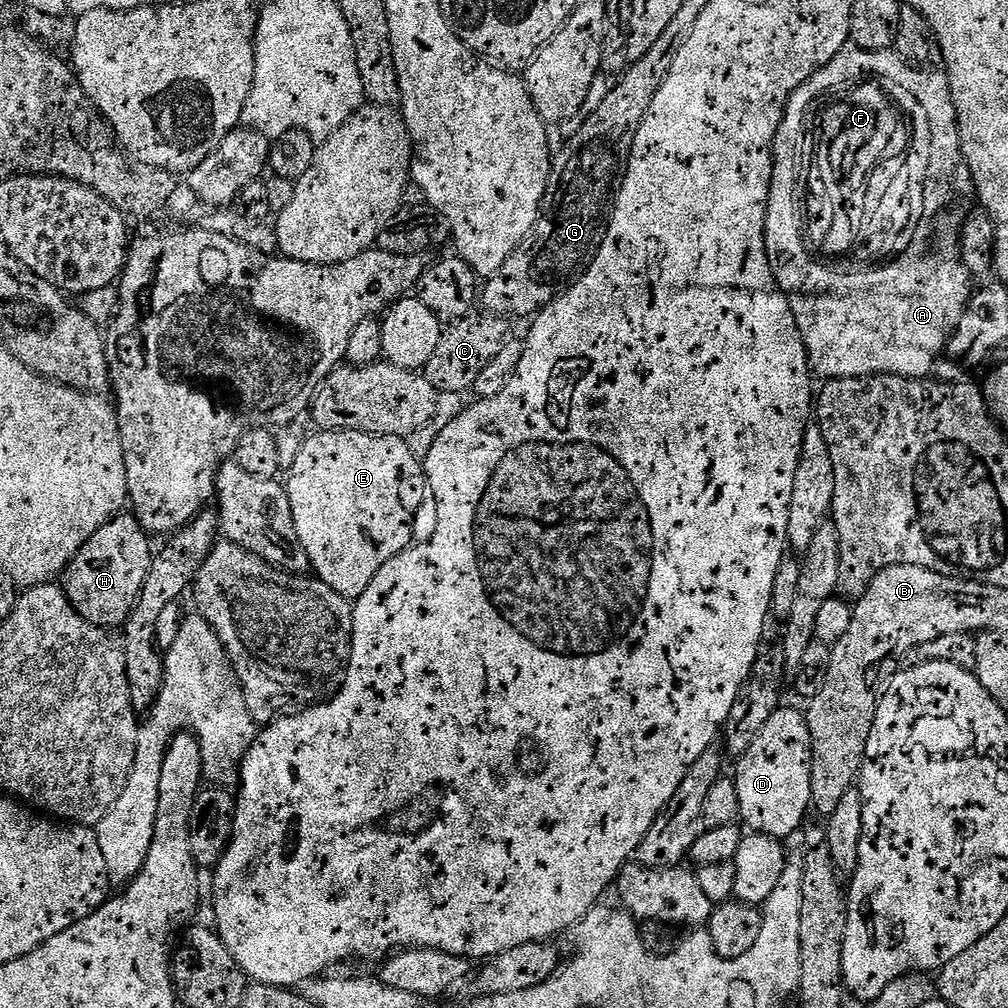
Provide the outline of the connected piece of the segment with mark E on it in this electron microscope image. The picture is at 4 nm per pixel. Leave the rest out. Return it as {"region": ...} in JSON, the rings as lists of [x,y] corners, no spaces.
{"region":[[[320,430],[315,433],[300,448],[296,461],[292,464],[292,477],[286,480],[288,497],[290,498],[290,510],[294,514],[294,526],[298,530],[298,538],[308,555],[308,562],[311,571],[320,579],[323,584],[330,586],[338,594],[342,594],[349,600],[355,602],[359,596],[366,594],[366,586],[374,582],[374,574],[390,562],[399,552],[405,552],[413,543],[412,540],[412,512],[408,509],[408,495],[415,490],[419,484],[425,483],[426,477],[422,471],[421,461],[410,454],[407,439],[399,436],[371,436],[369,432],[345,432],[343,430]]]}

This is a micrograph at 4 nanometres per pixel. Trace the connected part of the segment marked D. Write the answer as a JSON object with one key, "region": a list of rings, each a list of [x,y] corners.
{"region":[[[781,706],[762,726],[762,734],[754,738],[750,750],[739,757],[734,773],[738,786],[738,806],[740,807],[740,820],[748,823],[753,833],[773,838],[792,836],[800,828],[804,815],[812,808],[812,795],[810,794],[810,774],[812,773],[812,739],[808,729],[808,718],[803,711],[796,708]]]}

